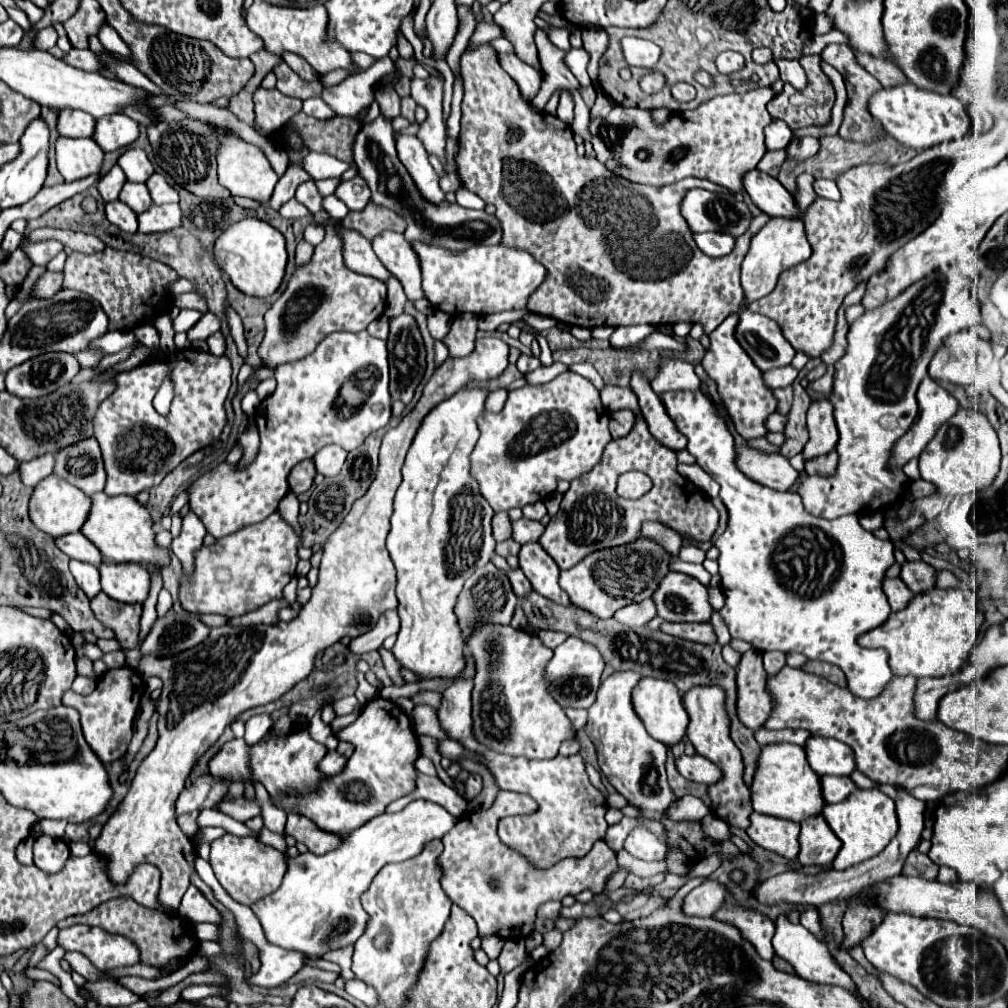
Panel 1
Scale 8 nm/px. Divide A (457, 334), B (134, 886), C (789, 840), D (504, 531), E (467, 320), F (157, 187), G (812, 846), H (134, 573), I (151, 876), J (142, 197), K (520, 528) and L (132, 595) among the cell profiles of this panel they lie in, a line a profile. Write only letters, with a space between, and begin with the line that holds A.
A E
B I
C
D
F
G
H L
J
K

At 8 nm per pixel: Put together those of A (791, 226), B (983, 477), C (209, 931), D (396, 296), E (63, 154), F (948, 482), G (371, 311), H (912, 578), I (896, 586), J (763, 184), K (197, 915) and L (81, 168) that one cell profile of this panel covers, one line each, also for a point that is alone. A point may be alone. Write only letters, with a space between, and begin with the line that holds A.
A
B F
C
D
E L
G
H
I
J
K

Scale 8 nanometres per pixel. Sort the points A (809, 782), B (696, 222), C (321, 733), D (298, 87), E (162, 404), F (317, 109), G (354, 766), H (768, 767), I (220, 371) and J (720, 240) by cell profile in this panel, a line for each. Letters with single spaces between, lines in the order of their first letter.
A H
B
C
D
E
F
G
I
J

